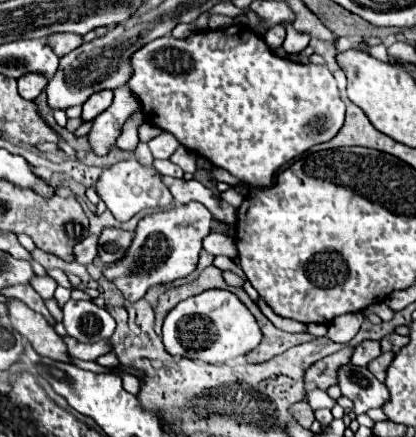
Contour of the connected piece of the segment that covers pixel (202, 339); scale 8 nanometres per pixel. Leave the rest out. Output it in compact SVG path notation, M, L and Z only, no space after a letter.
M211 289L175 305L165 315L161 339L167 347L167 353L175 357L179 355L187 359L199 359L205 363L223 363L227 359L243 357L247 351L259 345L261 331L255 317L233 293Z

